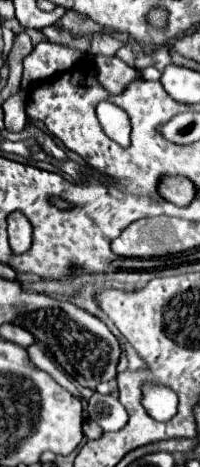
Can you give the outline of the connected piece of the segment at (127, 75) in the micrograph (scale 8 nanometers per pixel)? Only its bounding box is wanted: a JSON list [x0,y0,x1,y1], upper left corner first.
[94,56,143,95]

